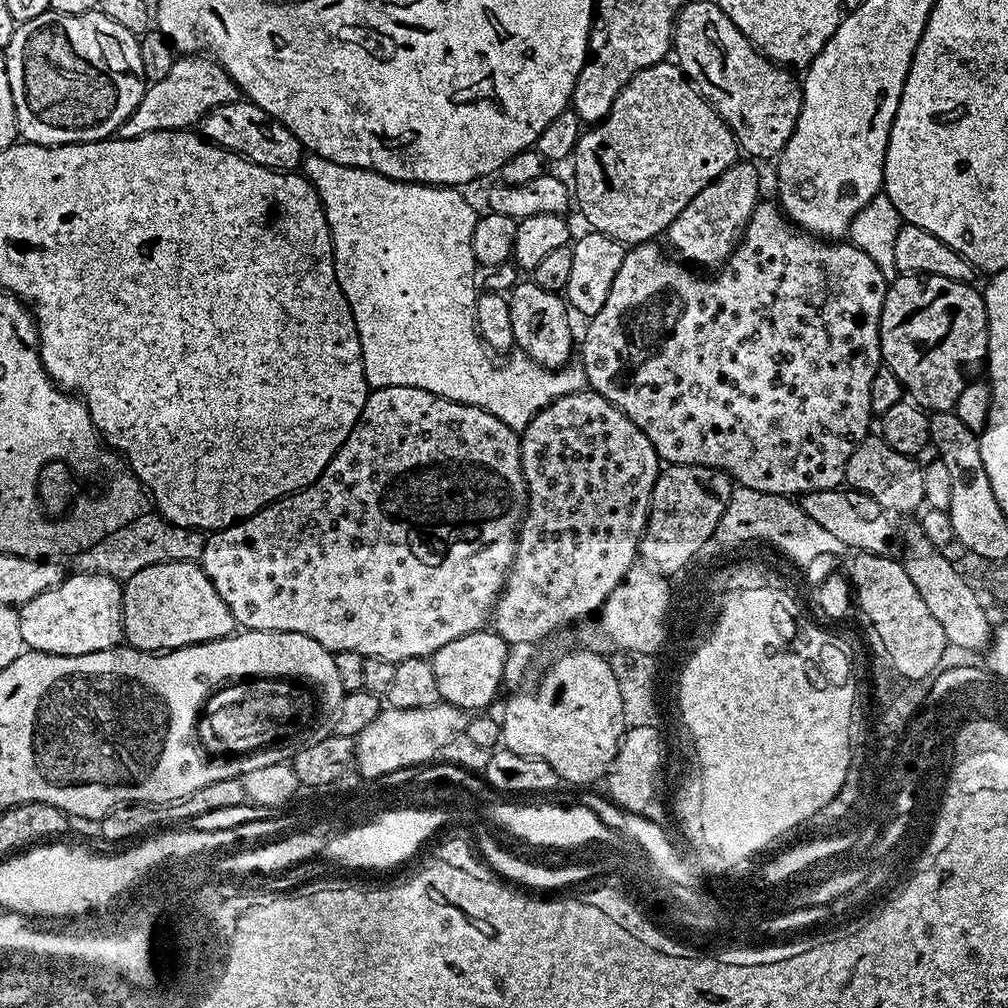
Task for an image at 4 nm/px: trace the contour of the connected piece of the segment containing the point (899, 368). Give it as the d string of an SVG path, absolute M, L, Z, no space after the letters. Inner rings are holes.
M900 274L887 285L884 293L884 305L880 311L880 355L887 371L900 380L903 391L921 408L929 413L951 412L955 409L958 396L965 386L969 384L968 371L985 363L988 354L988 315L981 289L971 288L964 280L954 280L951 276L934 276L931 274Z

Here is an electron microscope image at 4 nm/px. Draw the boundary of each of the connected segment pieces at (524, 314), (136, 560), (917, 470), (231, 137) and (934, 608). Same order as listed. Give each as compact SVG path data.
M521 282L512 289L507 297L510 306L510 326L512 327L512 338L515 347L521 348L523 355L531 360L533 364L541 364L543 368L563 368L573 359L574 344L572 348L572 324L568 321L570 309L565 297L558 292L542 290L542 286L531 282Z
M150 512L150 514L141 513L132 521L127 521L119 525L113 534L108 534L97 543L84 548L83 551L75 553L72 560L79 573L96 572L107 576L112 576L121 582L133 577L138 571L145 569L146 566L156 565L164 561L199 561L204 554L207 535L200 529L174 526L169 520L165 519L159 513Z
M865 438L853 447L848 464L844 467L847 487L874 498L880 503L880 507L889 513L919 513L925 503L921 465L913 457L903 456L902 453L896 452L884 443L883 439L872 439Z
M238 98L233 104L223 104L221 108L205 114L198 125L198 132L212 144L229 148L231 152L238 153L244 159L254 162L258 166L272 168L275 172L296 172L306 159L306 149L298 142L296 135L290 130L286 130L286 126L282 126L282 122L278 122L278 118L266 114L266 110L262 110L247 98Z
M920 530L909 534L902 563L906 574L910 574L910 582L914 582L918 594L922 594L922 602L926 602L926 607L930 609L930 614L934 614L938 626L942 626L953 649L965 648L968 652L976 652L979 648L984 650L989 647L994 624L993 621L988 621L988 612L984 609L979 594L964 581L960 568L944 558Z

